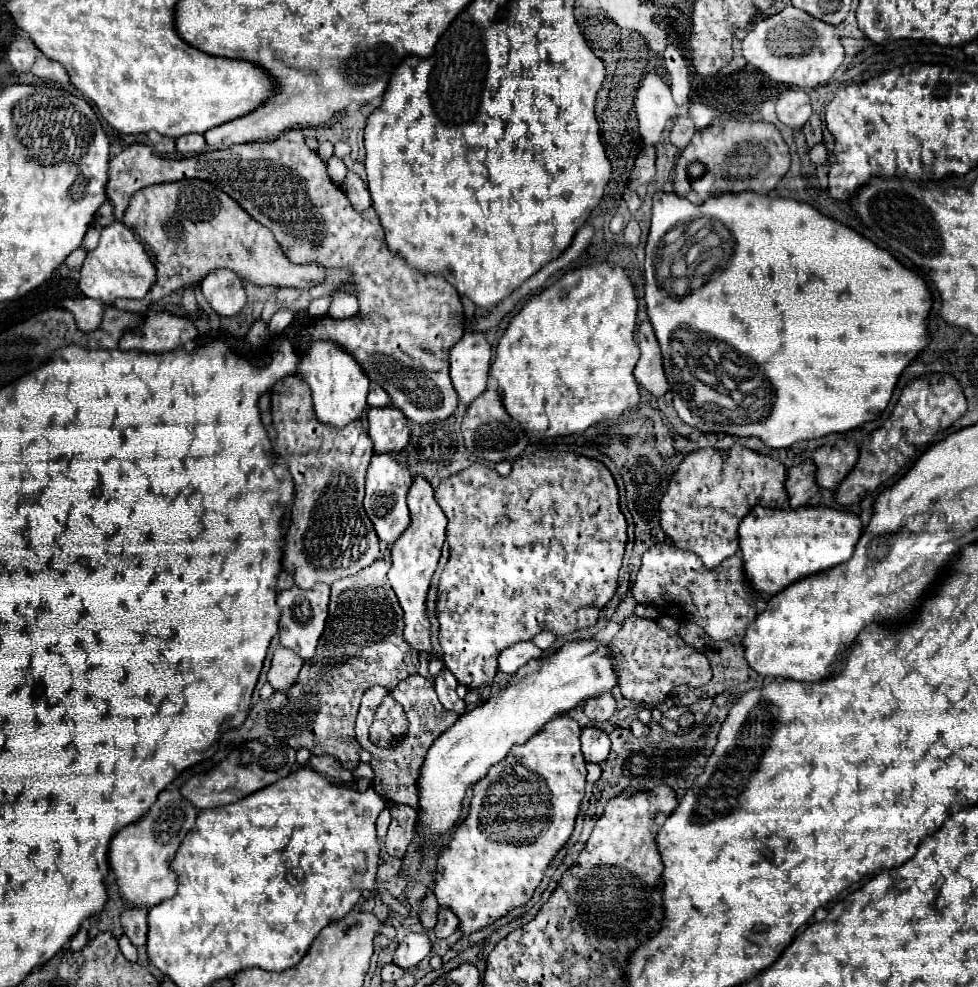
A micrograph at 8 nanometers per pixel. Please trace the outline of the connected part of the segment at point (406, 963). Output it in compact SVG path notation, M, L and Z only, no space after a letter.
M411 932L397 946L397 950L393 954L393 962L399 968L409 970L409 968L415 968L429 954L431 954L431 940L429 940L429 936L427 934L419 934L419 932Z

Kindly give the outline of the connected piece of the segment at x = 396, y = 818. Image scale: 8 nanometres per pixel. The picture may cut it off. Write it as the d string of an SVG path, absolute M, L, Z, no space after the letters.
M391 804L391 826L389 826L389 832L387 832L387 838L385 838L385 848L391 856L395 858L403 858L409 844L413 842L415 838L415 828L417 828L417 812L409 806L397 806L397 804Z

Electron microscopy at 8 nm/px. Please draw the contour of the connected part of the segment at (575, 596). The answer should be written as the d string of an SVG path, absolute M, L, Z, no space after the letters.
M535 452L519 458L513 464L513 472L503 478L497 474L497 470L491 470L483 464L473 464L471 468L451 474L447 480L439 484L435 490L435 500L441 506L443 514L447 516L447 540L451 546L449 562L441 574L439 584L439 600L437 600L437 618L439 618L439 642L443 648L443 662L445 666L455 674L459 684L465 684L469 688L479 688L483 684L489 684L497 674L497 658L499 654L521 640L531 640L539 632L553 632L555 636L571 634L579 628L589 628L597 624L599 610L613 598L617 588L617 572L621 568L625 542L627 542L627 522L625 516L619 510L617 500L617 486L611 476L611 472L597 460L573 454L573 452Z

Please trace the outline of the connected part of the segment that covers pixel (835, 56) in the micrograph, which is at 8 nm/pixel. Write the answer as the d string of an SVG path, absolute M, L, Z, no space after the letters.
M787 6L783 12L757 22L743 40L743 56L747 64L761 70L775 82L797 86L801 90L813 90L827 84L835 70L843 62L843 46L835 36L835 26L817 22L809 14Z

